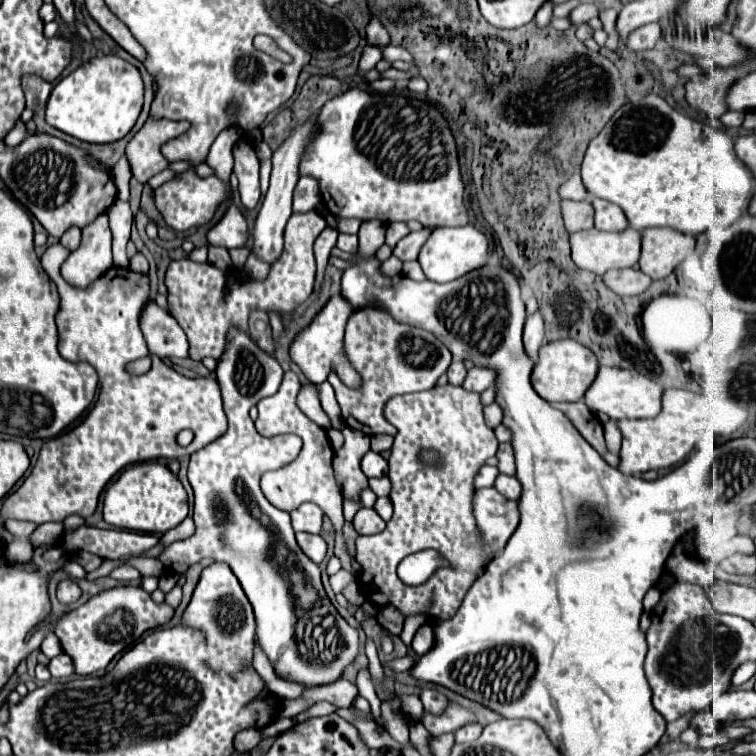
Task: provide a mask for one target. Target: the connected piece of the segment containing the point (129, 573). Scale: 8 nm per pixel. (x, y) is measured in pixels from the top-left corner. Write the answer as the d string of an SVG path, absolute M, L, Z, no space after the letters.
M118 566L108 576L114 580L126 580L128 582L128 580L138 580L138 570L130 568L130 566Z

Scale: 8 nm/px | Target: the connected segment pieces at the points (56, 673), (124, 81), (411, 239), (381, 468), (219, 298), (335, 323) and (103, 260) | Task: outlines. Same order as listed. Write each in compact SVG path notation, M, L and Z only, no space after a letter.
M62 652L62 654L58 654L56 658L50 660L48 670L50 670L52 678L68 678L68 676L74 674L74 664L72 664L70 656L66 656L66 654Z
M114 54L96 56L54 86L46 106L46 122L78 140L108 144L124 138L132 130L142 104L144 82L138 68Z
M422 228L418 232L410 232L404 236L396 246L394 246L394 256L398 256L402 262L406 260L416 260L420 248L426 244L428 236L432 234L432 228Z
M368 452L362 458L362 470L368 478L382 478L382 476L388 474L388 462L380 454Z
M294 212L284 230L284 252L270 266L270 274L264 280L240 278L234 272L224 272L214 264L198 264L188 258L172 260L166 270L168 288L168 310L182 326L190 342L190 358L214 358L220 360L226 350L226 334L230 328L248 332L250 312L262 310L266 314L276 312L280 318L292 314L310 294L314 286L316 260L314 260L314 240L326 228L326 220L316 212Z
M334 296L322 308L322 312L312 320L312 324L306 330L302 330L292 342L290 356L312 384L322 384L330 372L336 372L346 386L360 388L362 384L360 374L350 366L350 360L346 358L346 352L344 352L344 326L350 314L352 314L352 308L348 306L348 302L342 296Z
M102 214L82 230L80 248L62 264L62 276L70 286L88 288L108 268L112 268L112 232L108 216Z

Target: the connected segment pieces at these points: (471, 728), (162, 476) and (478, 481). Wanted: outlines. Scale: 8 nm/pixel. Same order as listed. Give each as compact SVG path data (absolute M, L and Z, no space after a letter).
M468 724L464 728L460 728L454 736L456 736L456 742L458 744L464 744L464 742L474 742L478 740L482 734L482 726L480 724Z
M158 462L128 466L104 494L104 520L116 528L164 534L188 516L188 496L182 482Z
M484 466L484 468L476 474L476 478L474 478L474 486L476 486L476 488L494 486L494 480L496 480L498 474L500 474L500 472L498 472L496 466Z

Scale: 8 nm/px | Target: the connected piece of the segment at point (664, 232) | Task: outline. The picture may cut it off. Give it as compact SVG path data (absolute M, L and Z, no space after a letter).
M646 228L642 232L642 256L640 270L652 280L660 280L672 274L672 270L694 248L694 236L680 234L672 228Z

